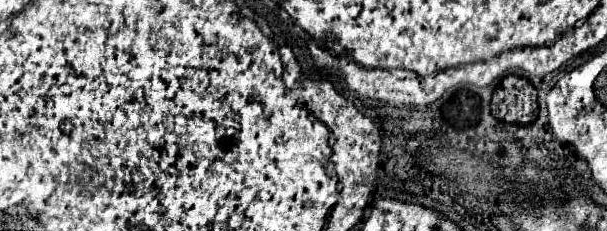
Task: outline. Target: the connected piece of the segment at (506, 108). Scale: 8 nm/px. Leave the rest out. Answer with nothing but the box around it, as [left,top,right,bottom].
[492,74,538,124]

